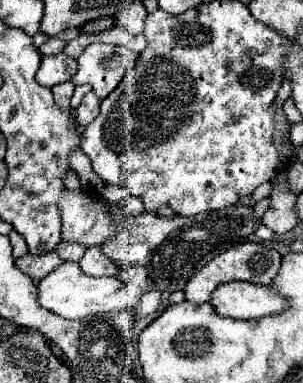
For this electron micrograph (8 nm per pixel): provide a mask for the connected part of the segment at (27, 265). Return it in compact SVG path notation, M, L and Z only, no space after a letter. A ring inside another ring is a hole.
M52 251L52 253L46 253L46 255L26 255L22 259L16 259L16 265L26 273L30 275L32 279L42 279L46 275L50 275L54 269L58 269L64 261L60 261L58 253Z

